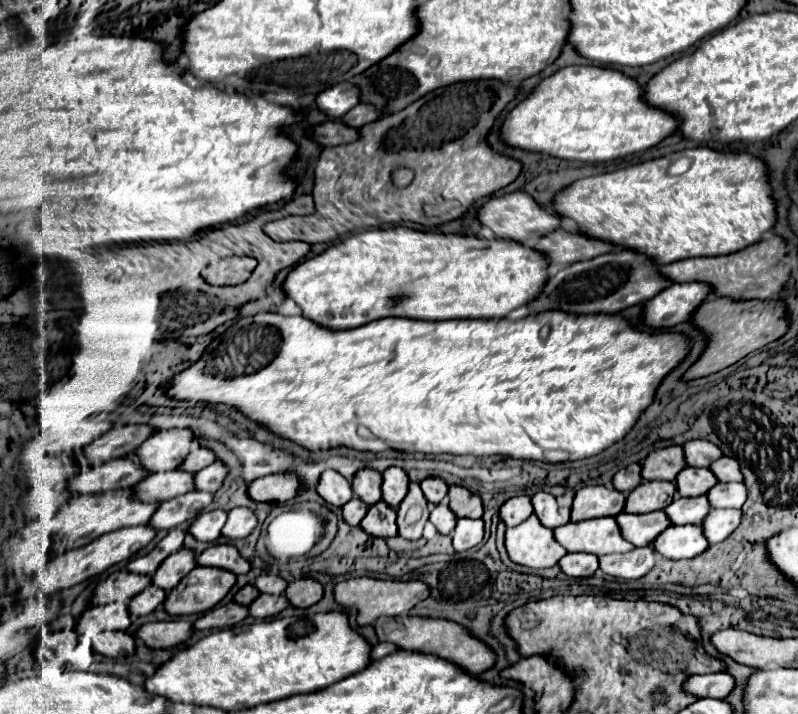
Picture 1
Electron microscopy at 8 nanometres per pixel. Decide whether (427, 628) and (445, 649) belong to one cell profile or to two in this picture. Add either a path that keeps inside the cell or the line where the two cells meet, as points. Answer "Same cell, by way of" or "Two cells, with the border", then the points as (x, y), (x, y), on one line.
Same cell, by way of (437, 636)

